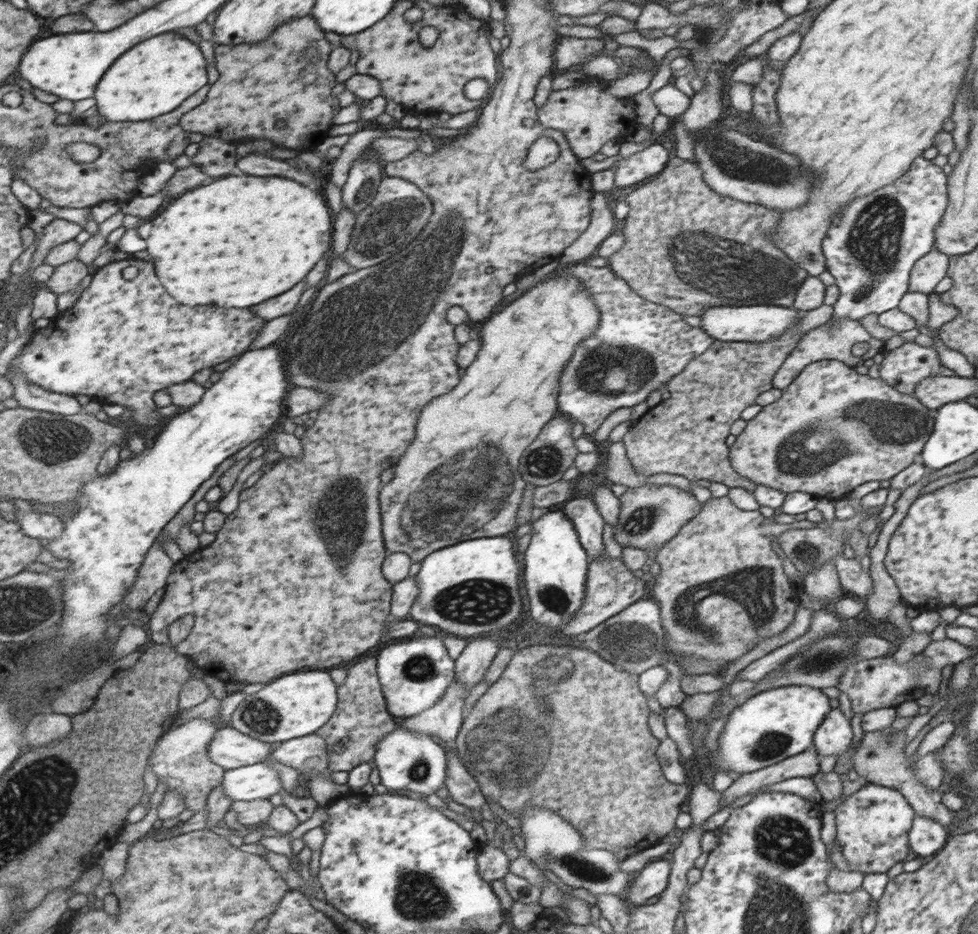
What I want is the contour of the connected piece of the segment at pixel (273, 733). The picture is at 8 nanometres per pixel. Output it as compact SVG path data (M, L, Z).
M295 672L280 676L234 710L230 726L257 740L278 745L316 733L331 720L339 704L338 684L327 672Z

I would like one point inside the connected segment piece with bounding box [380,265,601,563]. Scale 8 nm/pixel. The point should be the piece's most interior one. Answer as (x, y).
(442, 491)

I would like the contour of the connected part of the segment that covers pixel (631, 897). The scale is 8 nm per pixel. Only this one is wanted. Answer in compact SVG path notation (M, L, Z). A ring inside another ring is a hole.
M664 859L649 860L633 875L627 888L628 904L643 905L651 896L658 896L664 889L670 873L670 863Z

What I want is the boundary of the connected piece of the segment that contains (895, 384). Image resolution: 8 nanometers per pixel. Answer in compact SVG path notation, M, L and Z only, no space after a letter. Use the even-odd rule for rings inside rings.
M906 342L883 356L878 378L896 391L911 395L918 382L937 375L941 369L942 364L934 346L923 347Z

